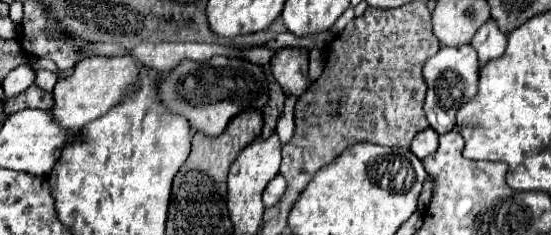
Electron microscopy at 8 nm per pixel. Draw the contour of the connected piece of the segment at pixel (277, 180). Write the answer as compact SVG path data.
M277 174L277 176L267 184L267 188L265 188L265 192L263 192L263 204L265 204L265 208L277 204L277 200L281 200L283 192L285 192L285 178L283 178L281 174Z

